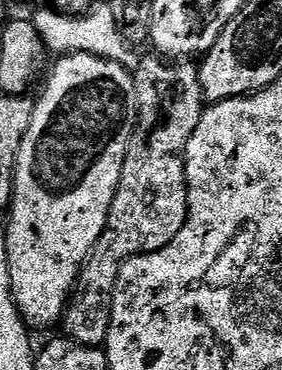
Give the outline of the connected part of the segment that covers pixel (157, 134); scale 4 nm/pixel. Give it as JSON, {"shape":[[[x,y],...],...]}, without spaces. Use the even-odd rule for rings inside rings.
{"shape":[[[160,57],[141,58],[134,72],[136,80],[136,121],[128,142],[128,152],[122,165],[118,189],[110,205],[110,213],[102,237],[88,254],[84,268],[72,288],[72,298],[64,310],[63,334],[83,347],[103,348],[110,329],[112,290],[122,264],[136,255],[154,255],[168,247],[184,229],[190,214],[190,192],[184,176],[184,150],[191,143],[194,129],[200,126],[200,114],[206,110],[206,100],[200,89],[200,72],[192,61],[165,61]]]}

